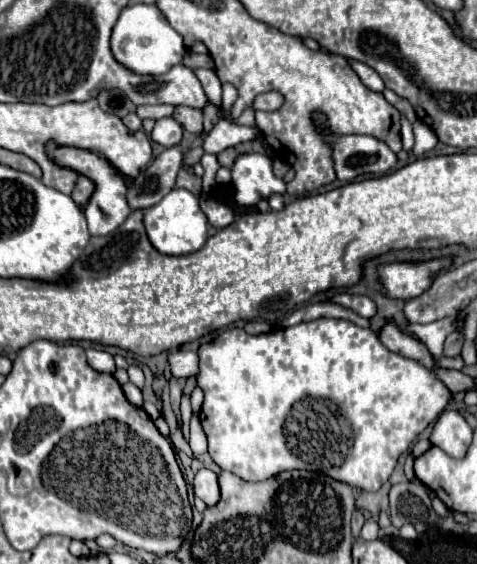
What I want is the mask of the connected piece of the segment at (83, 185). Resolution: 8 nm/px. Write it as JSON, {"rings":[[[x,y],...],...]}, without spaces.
{"rings":[[[79,176],[79,178],[77,178],[77,186],[75,186],[71,198],[73,198],[79,206],[83,206],[83,204],[91,198],[93,190],[95,190],[95,184],[93,184],[87,176]]]}

